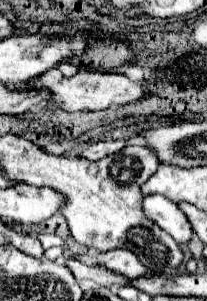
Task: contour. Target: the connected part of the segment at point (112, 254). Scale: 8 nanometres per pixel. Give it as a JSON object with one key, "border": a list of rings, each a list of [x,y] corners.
{"border":[[[125,248],[109,250],[105,254],[97,254],[97,256],[83,254],[83,256],[75,256],[75,258],[83,260],[85,264],[103,264],[105,268],[119,272],[127,278],[139,278],[139,276],[147,274],[147,270],[145,270],[145,266],[141,266],[139,258],[131,250],[125,250]]]}

